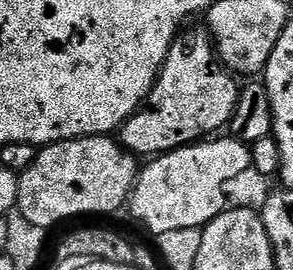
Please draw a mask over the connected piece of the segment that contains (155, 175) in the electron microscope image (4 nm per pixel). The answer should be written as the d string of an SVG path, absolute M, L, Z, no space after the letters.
M212 137L207 141L199 141L197 143L192 143L188 147L181 147L180 149L176 149L175 151L168 151L165 155L159 155L157 157L151 158L149 160L150 163L141 168L138 172L138 179L134 182L134 189L130 192L130 198L128 200L128 212L130 211L130 215L135 219L138 223L143 223L144 226L147 227L148 230L151 231L154 237L160 236L164 233L169 233L172 230L176 229L192 229L192 228L203 228L206 224L210 223L219 215L221 211L225 211L228 204L225 195L225 186L229 180L234 180L235 177L239 176L239 174L249 167L252 166L250 162L250 144L242 143L239 139L233 137L225 137L226 139L218 139L222 137Z

